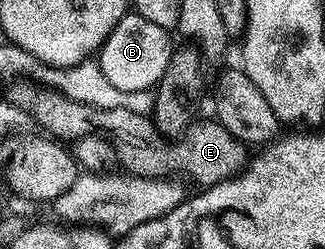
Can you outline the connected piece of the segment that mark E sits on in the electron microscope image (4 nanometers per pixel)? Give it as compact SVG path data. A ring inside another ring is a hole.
M47 99L38 100L32 107L33 113L35 115L43 113L43 124L51 126L62 136L69 135L68 137L74 138L95 132L105 132L112 139L117 157L126 158L125 173L135 178L173 179L177 176L182 180L191 178L196 184L195 187L205 188L215 186L217 182L233 180L248 166L247 143L229 134L217 120L210 120L203 126L196 127L195 125L187 129L184 136L177 140L167 140L155 129L153 121L140 112L132 112L128 108L95 110L89 106L83 106L80 102L69 100L58 102L52 103L50 110L46 110Z

